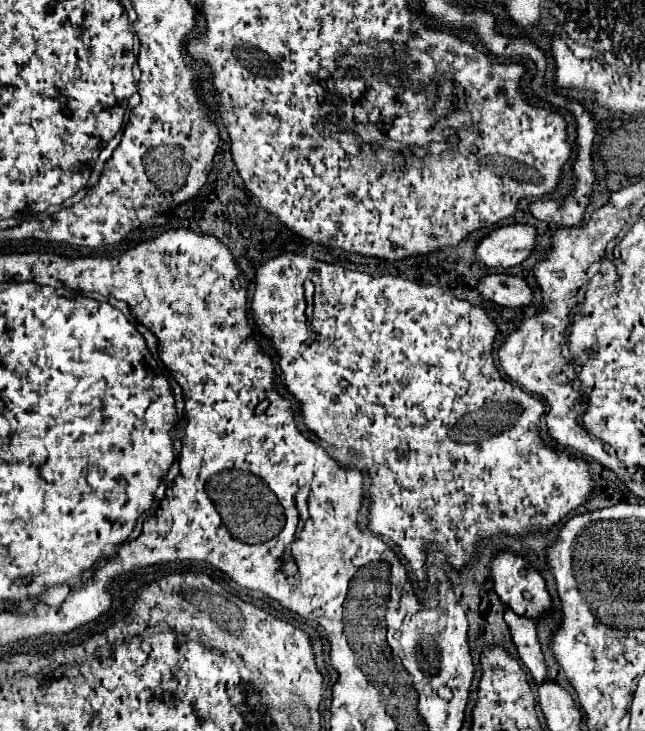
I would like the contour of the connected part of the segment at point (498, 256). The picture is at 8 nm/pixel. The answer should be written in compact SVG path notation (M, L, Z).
M531 225L497 227L477 241L475 253L487 267L513 267L527 259L535 245L535 229Z

